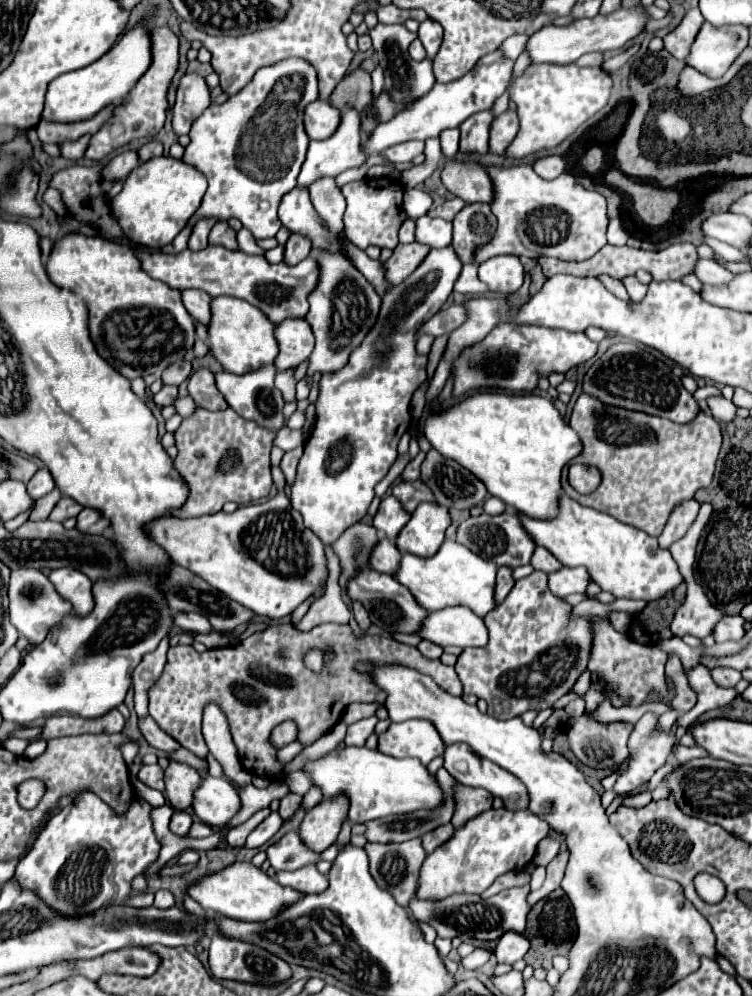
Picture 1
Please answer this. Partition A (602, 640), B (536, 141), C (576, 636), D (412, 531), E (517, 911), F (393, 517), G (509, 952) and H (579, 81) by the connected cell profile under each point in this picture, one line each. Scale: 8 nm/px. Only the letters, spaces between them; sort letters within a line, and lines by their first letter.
A
B H
C
D
E
F
G

